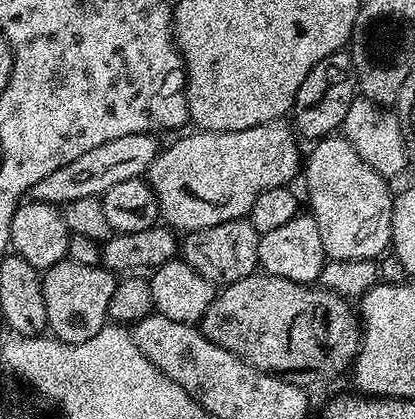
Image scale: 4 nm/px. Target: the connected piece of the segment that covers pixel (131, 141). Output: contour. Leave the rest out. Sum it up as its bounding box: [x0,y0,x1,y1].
[32,132,160,206]

